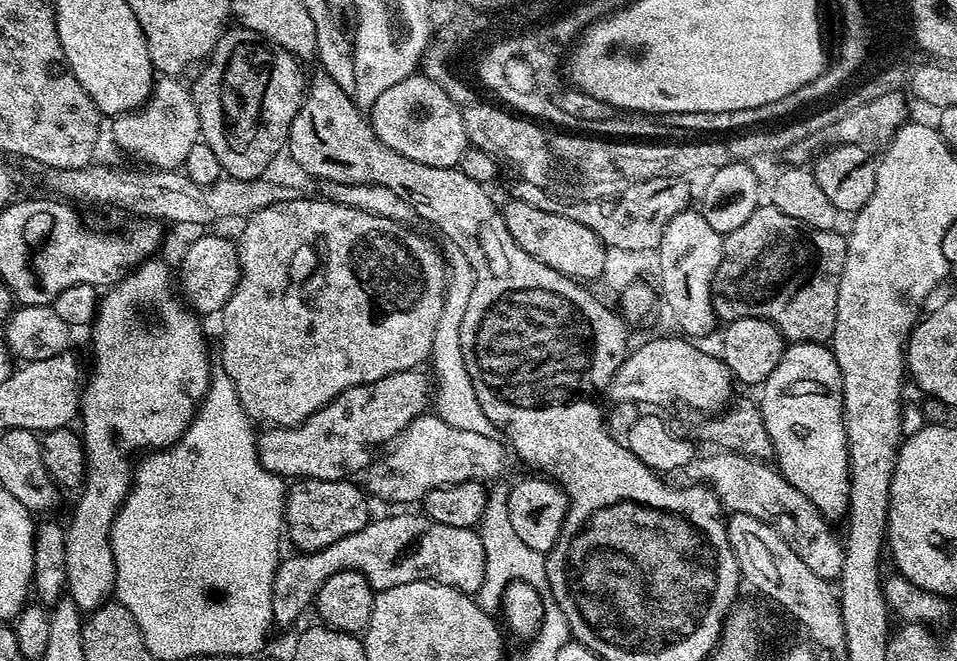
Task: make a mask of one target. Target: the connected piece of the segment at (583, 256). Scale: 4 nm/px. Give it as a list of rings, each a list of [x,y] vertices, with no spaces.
[[[509,199],[503,205],[502,211],[506,228],[510,236],[530,254],[530,258],[538,258],[538,262],[546,262],[550,270],[558,270],[558,274],[568,276],[581,282],[599,281],[606,265],[609,249],[590,230],[590,226],[582,226],[582,222],[574,222],[574,218],[565,216],[563,211],[551,212],[538,210],[538,206],[530,206],[530,202]]]

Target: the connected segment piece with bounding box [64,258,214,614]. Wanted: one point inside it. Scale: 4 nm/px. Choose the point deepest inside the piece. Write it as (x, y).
(150, 370)

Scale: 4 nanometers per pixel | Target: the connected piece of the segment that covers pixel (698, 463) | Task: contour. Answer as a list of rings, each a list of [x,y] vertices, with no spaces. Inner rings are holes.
[[[727,450],[715,454],[717,456],[701,455],[688,465],[686,475],[692,479],[689,481],[709,485],[729,513],[750,514],[778,530],[794,554],[798,554],[798,558],[802,558],[802,562],[806,562],[806,566],[810,566],[818,578],[839,581],[844,562],[844,546],[838,532],[836,536],[832,529],[835,527],[817,510],[814,502],[810,502],[802,490],[790,486],[788,479],[773,465],[771,468],[768,462]]]

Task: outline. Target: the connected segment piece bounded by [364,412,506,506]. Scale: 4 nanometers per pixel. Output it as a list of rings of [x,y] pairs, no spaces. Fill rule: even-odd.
[[[424,413],[410,424],[408,430],[400,433],[391,445],[392,453],[384,455],[381,459],[375,459],[365,469],[365,489],[371,497],[378,497],[386,502],[394,502],[396,506],[408,506],[410,502],[419,503],[432,489],[448,487],[452,484],[461,484],[462,481],[488,480],[496,477],[506,464],[505,445],[497,438],[483,436],[481,434],[458,430],[446,424],[436,414]]]

